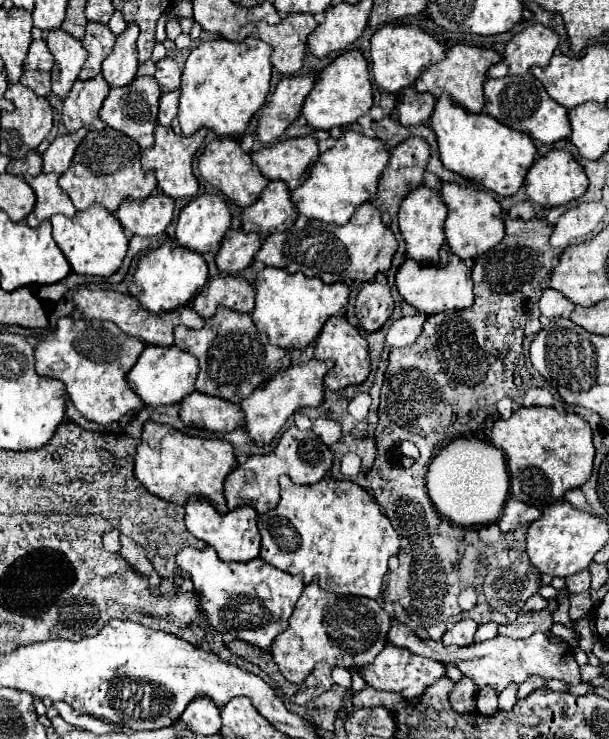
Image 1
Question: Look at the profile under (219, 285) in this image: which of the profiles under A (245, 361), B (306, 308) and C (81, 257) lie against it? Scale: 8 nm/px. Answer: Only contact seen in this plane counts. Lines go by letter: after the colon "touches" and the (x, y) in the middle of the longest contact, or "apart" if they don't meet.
A: touches (227, 308)
B: touches (254, 296)
C: apart

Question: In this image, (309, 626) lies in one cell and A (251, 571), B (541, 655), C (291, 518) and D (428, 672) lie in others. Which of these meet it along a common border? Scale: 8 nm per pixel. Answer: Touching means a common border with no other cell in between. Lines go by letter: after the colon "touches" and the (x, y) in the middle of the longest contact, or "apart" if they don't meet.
A: touches (289, 617)
B: touches (388, 630)
C: touches (339, 592)
D: touches (374, 658)

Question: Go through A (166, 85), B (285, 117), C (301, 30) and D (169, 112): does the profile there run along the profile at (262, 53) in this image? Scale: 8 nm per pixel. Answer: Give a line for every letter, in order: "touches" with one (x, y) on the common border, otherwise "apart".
A: touches (180, 78)
B: touches (262, 106)
C: touches (267, 44)
D: touches (178, 103)

